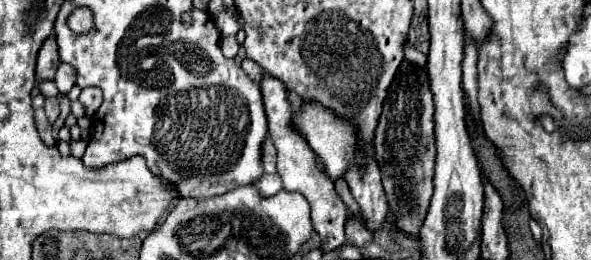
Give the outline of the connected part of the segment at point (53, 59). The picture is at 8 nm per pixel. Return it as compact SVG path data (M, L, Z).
M50 36L44 42L44 46L40 48L40 54L38 54L38 64L36 64L36 78L38 78L38 82L54 80L58 64L60 64L60 58L58 58L56 36Z

